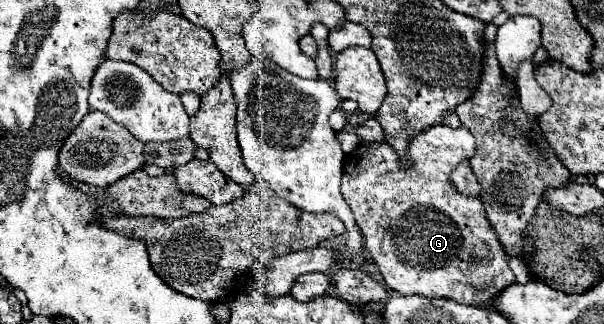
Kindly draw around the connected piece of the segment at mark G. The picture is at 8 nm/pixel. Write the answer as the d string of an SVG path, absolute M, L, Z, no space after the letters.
M438 125L410 141L412 167L402 169L398 165L396 151L380 143L360 143L344 161L342 187L344 199L352 207L354 219L366 237L366 247L380 267L384 283L400 295L424 295L428 299L452 299L472 307L492 307L496 295L514 283L514 273L506 263L506 253L486 219L482 201L476 197L462 195L450 185L450 173L462 159L474 155L474 137L468 127L446 127Z

